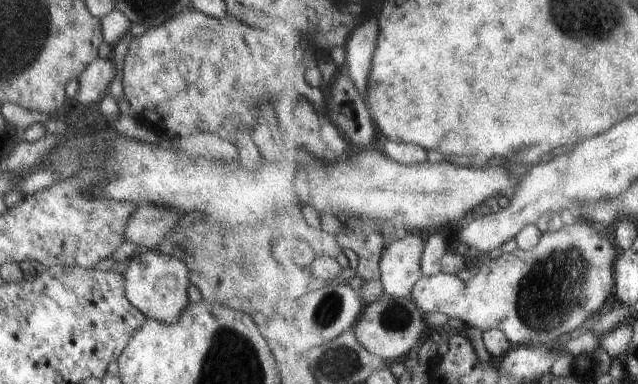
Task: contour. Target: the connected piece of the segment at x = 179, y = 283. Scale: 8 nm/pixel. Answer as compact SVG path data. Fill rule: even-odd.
M156 248L138 250L131 258L127 270L122 274L127 299L146 318L164 324L175 323L189 303L187 289L190 281L187 266L180 259L161 253Z

